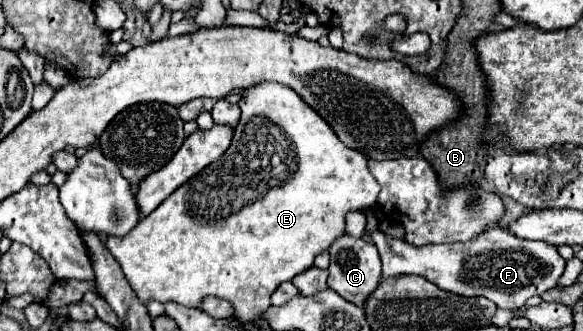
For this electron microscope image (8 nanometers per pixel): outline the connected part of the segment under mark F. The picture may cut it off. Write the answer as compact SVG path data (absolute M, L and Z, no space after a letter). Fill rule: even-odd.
M498 225L490 227L482 235L478 235L472 241L466 243L454 243L454 245L426 245L426 247L412 247L404 239L390 239L384 233L374 233L374 245L380 251L382 259L382 273L384 277L394 275L422 275L434 285L438 285L444 291L464 295L464 297L488 297L494 301L500 309L518 309L522 307L530 297L542 295L544 291L556 287L556 281L564 273L566 261L560 257L558 249L554 245L546 245L542 241L522 241L520 237L514 237L510 231L500 229Z

